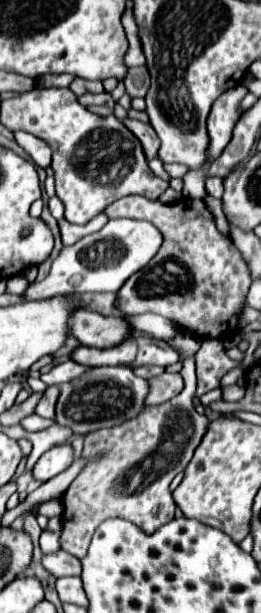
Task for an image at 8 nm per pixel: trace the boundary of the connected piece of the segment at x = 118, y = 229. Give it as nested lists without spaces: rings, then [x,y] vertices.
[[[110,219],[100,231],[82,237],[74,245],[62,247],[54,259],[50,273],[44,281],[32,283],[24,291],[24,301],[42,301],[58,293],[104,293],[118,291],[128,277],[148,265],[162,245],[162,233],[150,221],[136,219]]]

